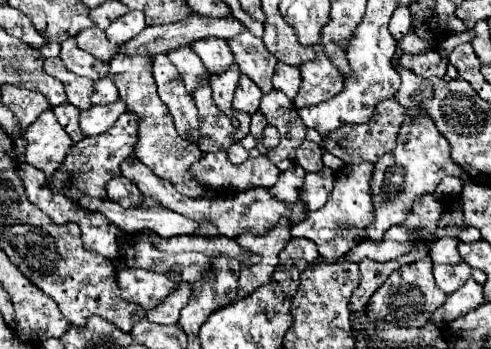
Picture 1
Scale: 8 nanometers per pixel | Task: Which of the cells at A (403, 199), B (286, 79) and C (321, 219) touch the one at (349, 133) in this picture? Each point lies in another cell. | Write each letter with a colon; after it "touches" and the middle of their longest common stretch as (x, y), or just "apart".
A: touches (395, 141)
B: apart
C: touches (360, 162)

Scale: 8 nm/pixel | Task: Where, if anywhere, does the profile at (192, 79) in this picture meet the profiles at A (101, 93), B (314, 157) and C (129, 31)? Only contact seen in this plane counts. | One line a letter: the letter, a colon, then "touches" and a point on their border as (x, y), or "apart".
A: apart
B: apart
C: apart

